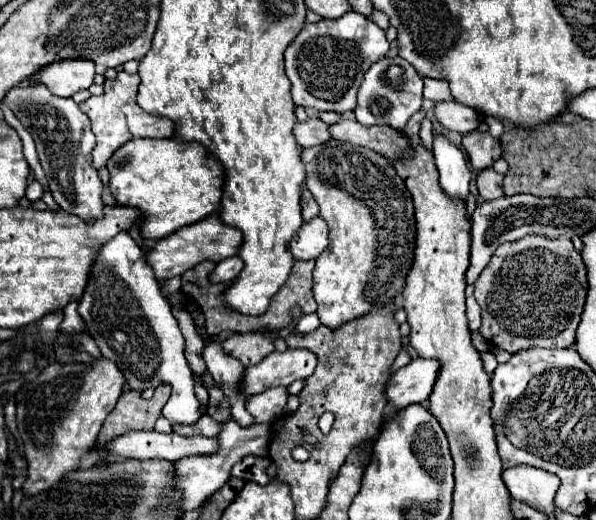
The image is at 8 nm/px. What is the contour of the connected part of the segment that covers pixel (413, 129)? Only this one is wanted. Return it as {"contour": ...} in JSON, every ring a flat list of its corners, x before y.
{"contour":[[417,111,407,122,403,133,406,137,409,137,411,145,417,145,417,143,419,143,419,125,421,125,421,121,423,121,425,117,425,111]]}

